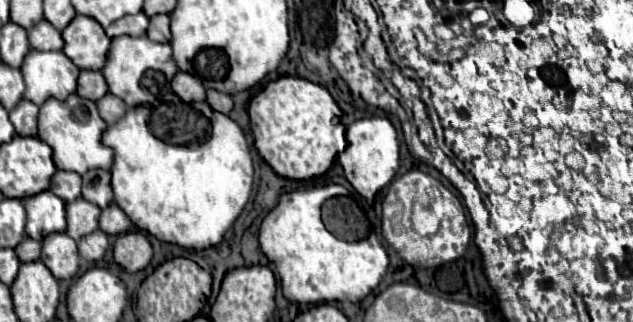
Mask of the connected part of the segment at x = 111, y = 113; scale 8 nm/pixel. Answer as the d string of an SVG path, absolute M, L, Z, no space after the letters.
M108 92L104 98L100 98L96 104L98 104L98 108L100 108L100 116L104 118L104 122L106 122L108 126L114 124L116 120L120 120L120 118L124 116L124 112L126 112L124 100L120 100L118 96L112 96L110 92Z

